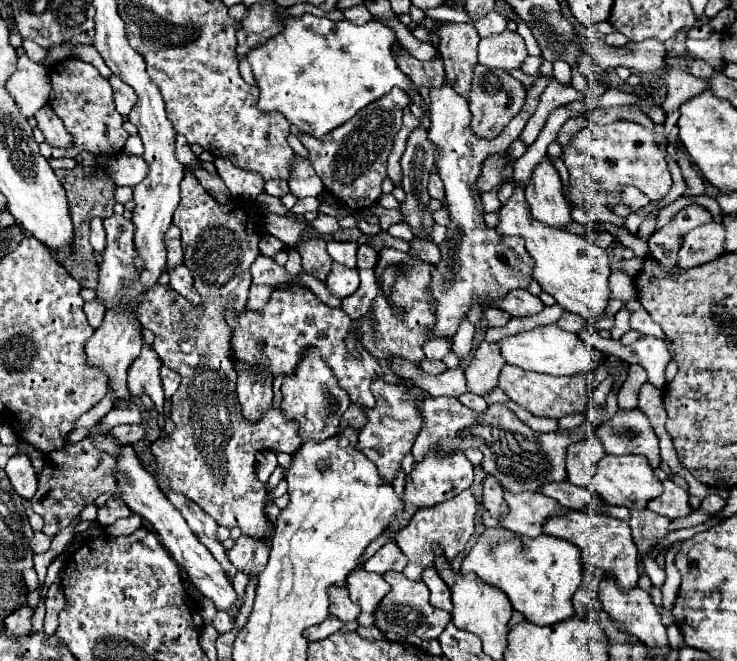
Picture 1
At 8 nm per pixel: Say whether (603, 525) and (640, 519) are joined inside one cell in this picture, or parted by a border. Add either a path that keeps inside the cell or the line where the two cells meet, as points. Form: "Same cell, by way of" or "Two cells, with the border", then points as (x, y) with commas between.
Two cells, with the border (628, 522), (633, 540), (640, 552), (638, 555), (640, 575)

